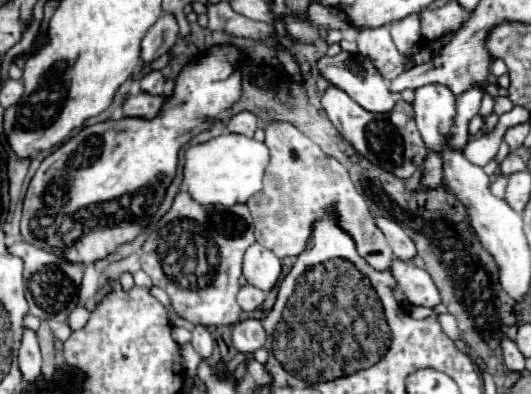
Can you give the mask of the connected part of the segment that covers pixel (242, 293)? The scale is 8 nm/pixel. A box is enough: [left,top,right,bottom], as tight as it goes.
[237,285,265,313]

